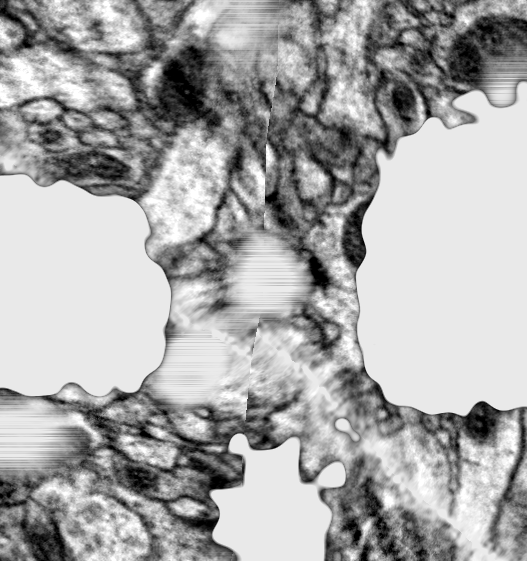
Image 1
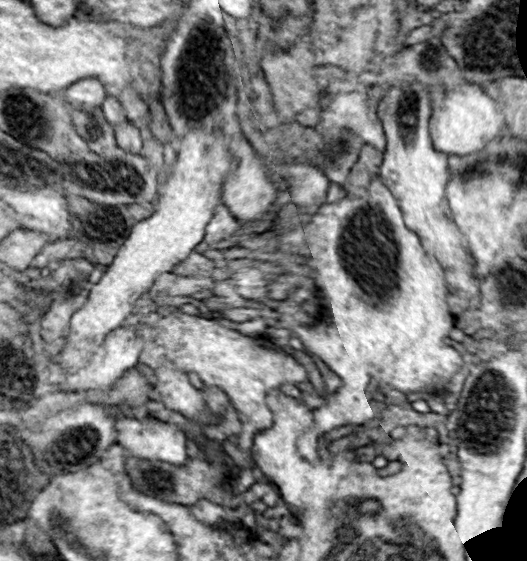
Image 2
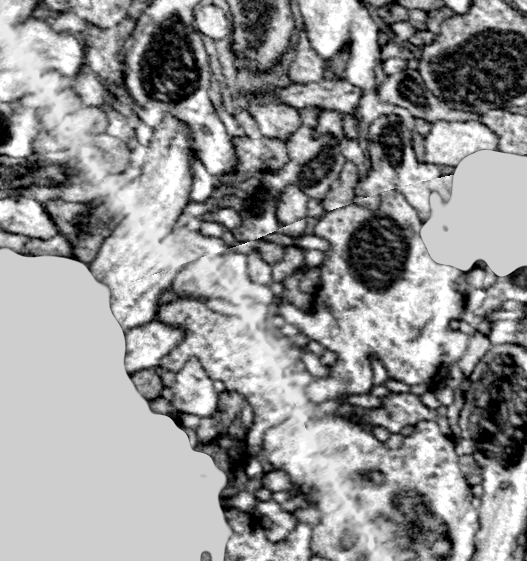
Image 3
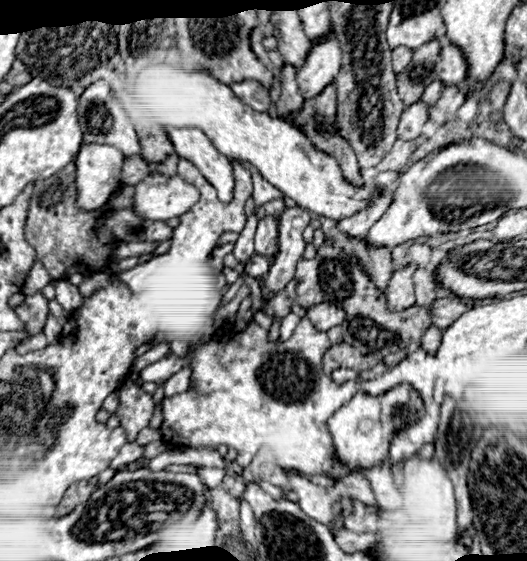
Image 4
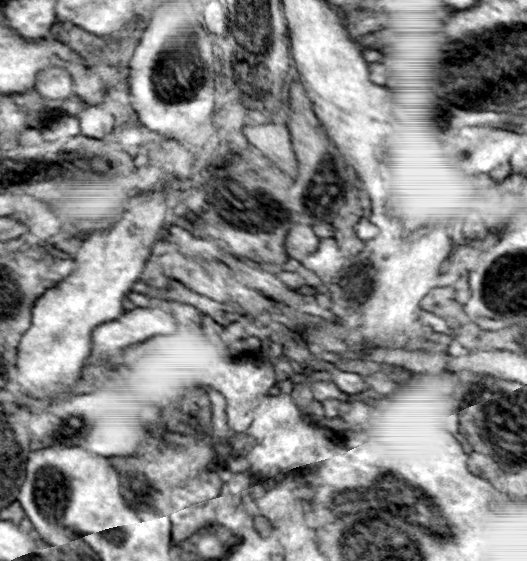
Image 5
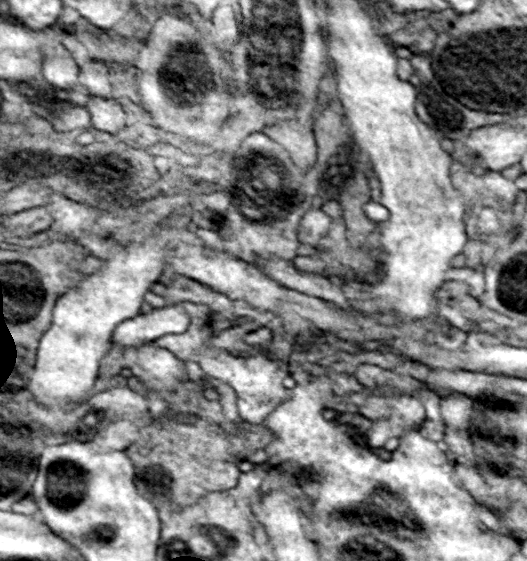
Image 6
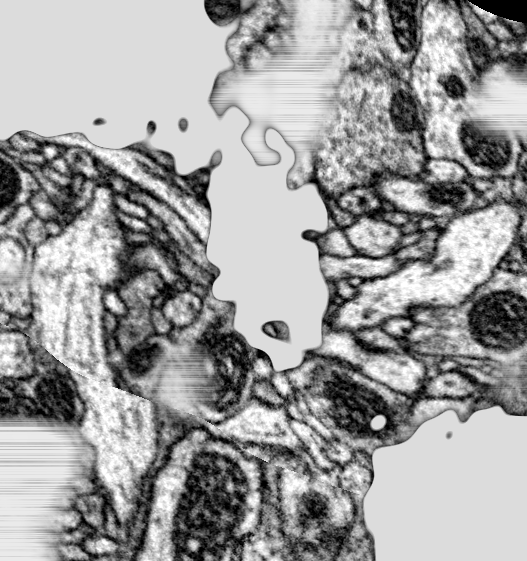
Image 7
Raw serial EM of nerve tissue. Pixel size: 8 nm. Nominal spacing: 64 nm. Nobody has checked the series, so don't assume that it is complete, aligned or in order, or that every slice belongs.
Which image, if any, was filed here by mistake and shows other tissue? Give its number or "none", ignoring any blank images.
none

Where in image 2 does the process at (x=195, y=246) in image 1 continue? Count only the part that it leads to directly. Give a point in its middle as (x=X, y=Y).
(x=195, y=267)

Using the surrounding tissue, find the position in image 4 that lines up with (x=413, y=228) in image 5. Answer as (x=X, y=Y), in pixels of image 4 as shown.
(x=343, y=437)

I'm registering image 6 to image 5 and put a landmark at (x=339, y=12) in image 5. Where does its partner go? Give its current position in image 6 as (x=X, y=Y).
(x=376, y=7)

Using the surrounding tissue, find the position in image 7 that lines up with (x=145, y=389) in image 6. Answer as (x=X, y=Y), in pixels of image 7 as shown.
(x=390, y=211)

